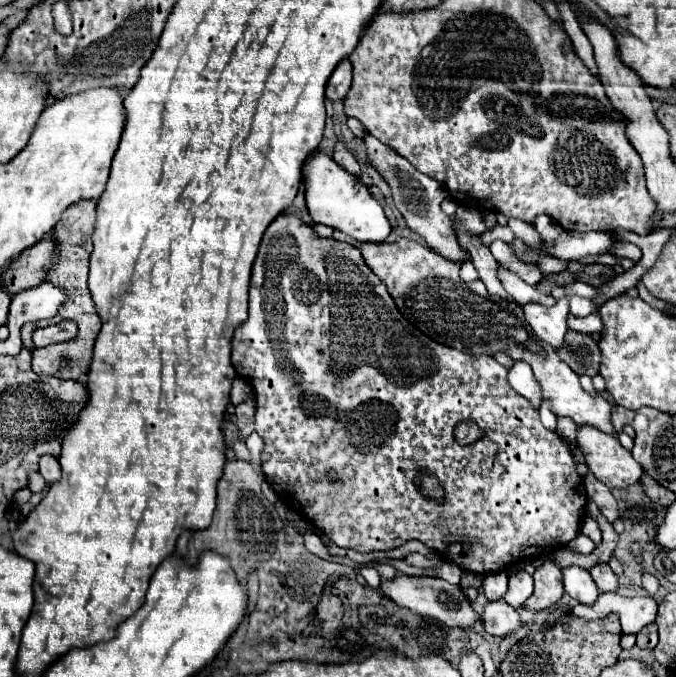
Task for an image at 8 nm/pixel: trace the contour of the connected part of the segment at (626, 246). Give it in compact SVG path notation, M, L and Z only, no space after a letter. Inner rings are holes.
M617 241L617 249L613 249L613 255L617 257L627 257L631 261L639 261L641 259L641 251L637 245L633 243L625 243L625 241Z

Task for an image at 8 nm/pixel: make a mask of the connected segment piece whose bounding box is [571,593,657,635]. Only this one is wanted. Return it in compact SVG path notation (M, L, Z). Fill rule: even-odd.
M601 593L597 605L575 605L571 611L585 619L601 619L615 613L619 615L623 635L637 635L643 627L655 621L657 603L651 597L619 597L617 593Z

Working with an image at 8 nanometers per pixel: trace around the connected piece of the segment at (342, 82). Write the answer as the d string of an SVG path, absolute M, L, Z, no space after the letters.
M343 59L337 65L337 69L333 71L333 75L329 77L325 95L331 101L341 101L341 99L345 99L349 89L351 89L351 63L349 63L349 59Z

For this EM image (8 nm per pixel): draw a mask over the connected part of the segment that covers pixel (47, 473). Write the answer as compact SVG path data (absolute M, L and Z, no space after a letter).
M51 455L41 457L41 461L39 461L39 471L41 471L41 475L45 477L45 481L47 481L49 485L53 485L55 481L61 479L61 465L59 465L59 461L57 461L55 457L51 457Z

